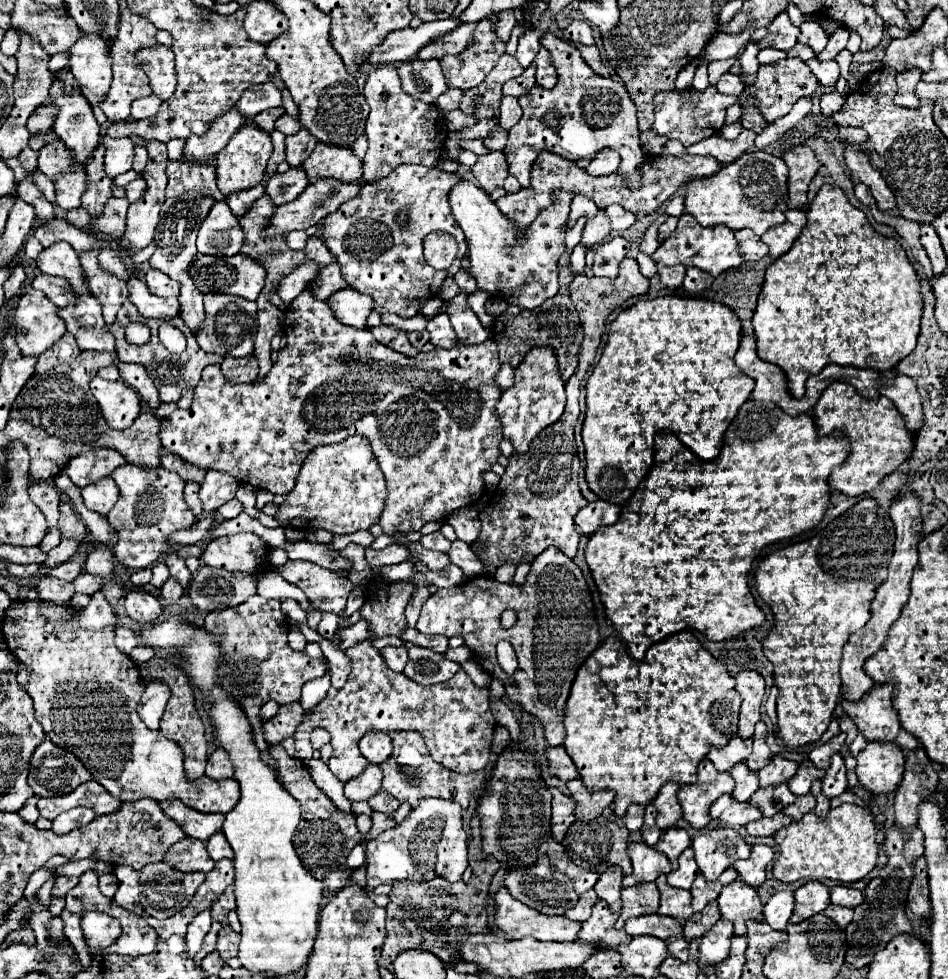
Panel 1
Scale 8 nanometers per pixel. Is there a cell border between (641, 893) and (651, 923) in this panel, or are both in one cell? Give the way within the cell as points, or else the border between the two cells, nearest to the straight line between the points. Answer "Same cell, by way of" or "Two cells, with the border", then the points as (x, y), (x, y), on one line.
Two cells, with the border (623, 929), (625, 923), (629, 919), (637, 918), (638, 916), (643, 916), (644, 914), (658, 913)

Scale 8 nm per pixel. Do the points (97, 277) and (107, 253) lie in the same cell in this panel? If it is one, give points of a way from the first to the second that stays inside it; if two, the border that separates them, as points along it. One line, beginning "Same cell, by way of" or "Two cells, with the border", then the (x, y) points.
Two cells, with the border (99, 251), (98, 260), (100, 266), (114, 276), (117, 276), (117, 279), (126, 281)

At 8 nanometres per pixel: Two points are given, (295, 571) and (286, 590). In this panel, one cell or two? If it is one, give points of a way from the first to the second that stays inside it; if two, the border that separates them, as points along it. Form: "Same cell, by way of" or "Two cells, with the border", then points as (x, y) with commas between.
Two cells, with the border (275, 571), (286, 582), (298, 586), (304, 592), (308, 602), (310, 602), (310, 612), (307, 613)

